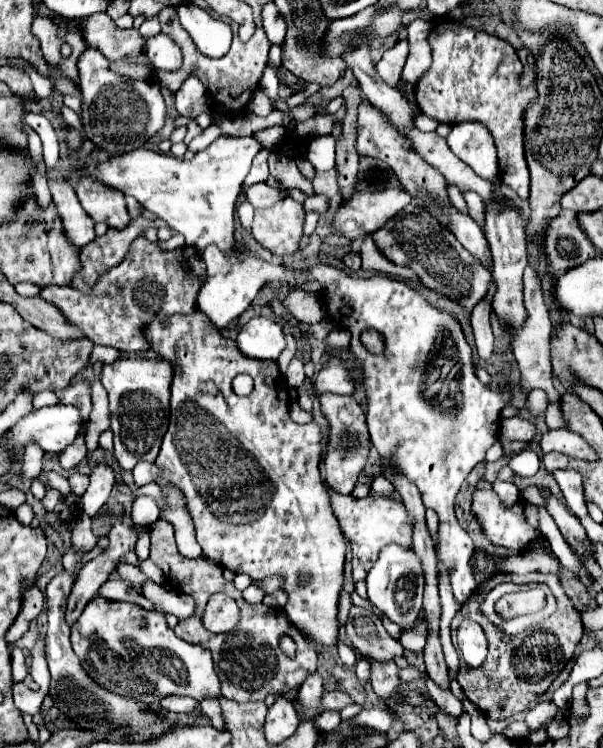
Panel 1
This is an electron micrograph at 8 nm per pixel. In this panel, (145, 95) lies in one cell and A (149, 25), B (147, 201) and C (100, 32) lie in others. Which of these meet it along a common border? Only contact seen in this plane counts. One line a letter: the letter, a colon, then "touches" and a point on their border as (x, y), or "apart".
A: apart
B: touches (124, 152)
C: touches (100, 51)

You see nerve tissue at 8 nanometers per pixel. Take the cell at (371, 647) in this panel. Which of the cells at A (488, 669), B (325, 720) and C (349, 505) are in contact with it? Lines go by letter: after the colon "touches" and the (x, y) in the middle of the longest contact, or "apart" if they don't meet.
A: apart
B: apart
C: apart

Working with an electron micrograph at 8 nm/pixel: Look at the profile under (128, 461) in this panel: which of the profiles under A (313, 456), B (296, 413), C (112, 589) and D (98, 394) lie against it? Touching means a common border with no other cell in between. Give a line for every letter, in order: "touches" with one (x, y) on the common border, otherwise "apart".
A: touches (169, 405)
B: apart
C: apart
D: touches (103, 385)

